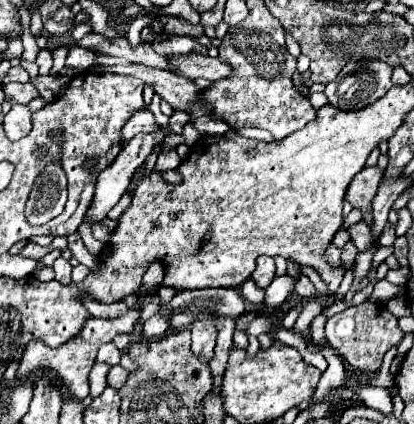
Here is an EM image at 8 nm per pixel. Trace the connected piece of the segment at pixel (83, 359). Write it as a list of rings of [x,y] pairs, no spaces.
[[[132,307],[126,315],[118,317],[118,319],[96,319],[92,317],[90,321],[86,321],[86,327],[82,327],[82,335],[78,335],[78,339],[72,339],[70,343],[64,343],[62,347],[56,347],[56,349],[50,349],[46,347],[44,343],[30,343],[30,347],[26,347],[22,359],[20,359],[20,367],[16,371],[16,377],[18,379],[26,379],[32,371],[38,371],[38,369],[48,369],[48,371],[54,371],[56,377],[60,379],[62,383],[62,389],[72,397],[72,399],[78,399],[82,401],[86,395],[88,395],[88,373],[94,365],[94,357],[98,353],[98,347],[102,343],[108,343],[114,339],[114,335],[118,333],[132,333],[132,327],[140,315],[138,311],[140,307]]]

